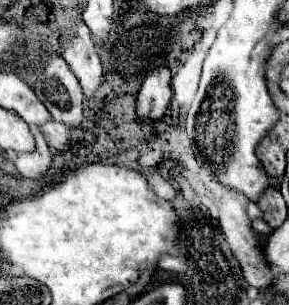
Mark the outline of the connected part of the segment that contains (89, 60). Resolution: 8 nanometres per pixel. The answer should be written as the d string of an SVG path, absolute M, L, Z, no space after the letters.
M82 21L76 23L74 35L68 41L68 45L64 47L62 57L66 59L66 63L78 77L78 81L84 89L84 95L92 97L102 81L102 63L96 53L92 35L88 33L88 27Z

